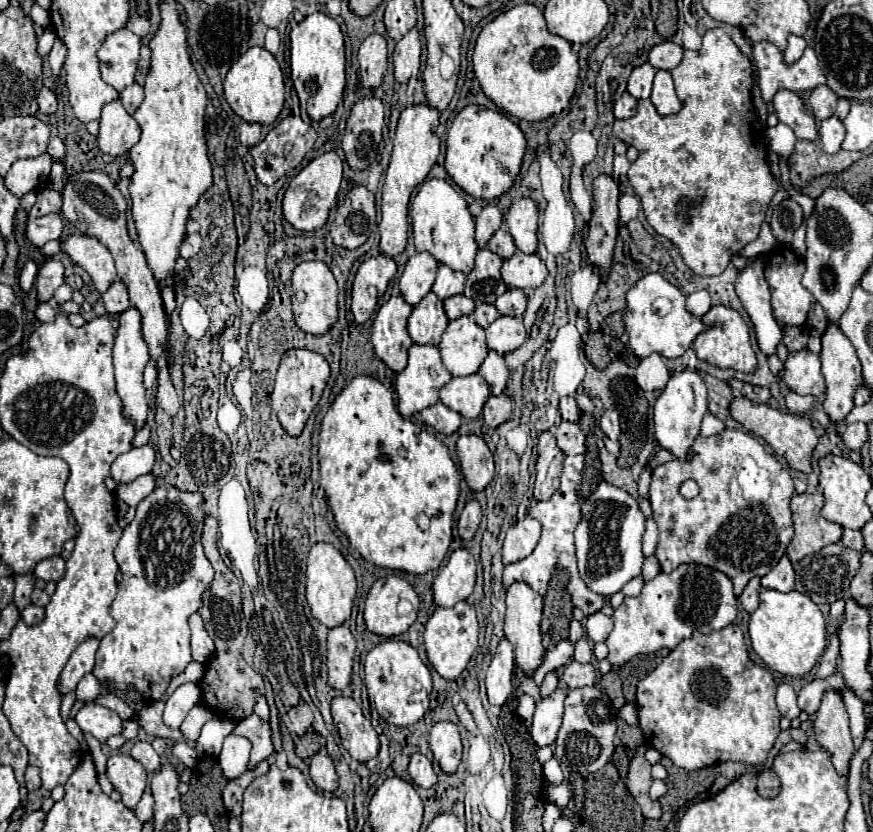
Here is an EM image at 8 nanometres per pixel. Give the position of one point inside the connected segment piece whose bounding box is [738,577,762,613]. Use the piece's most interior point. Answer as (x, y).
(749, 598)

